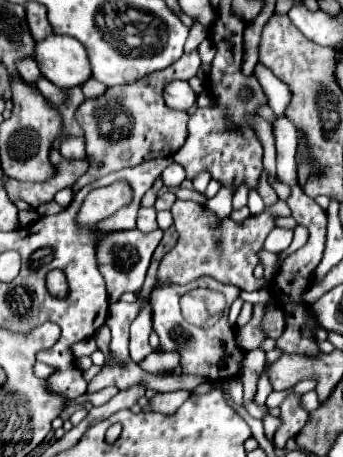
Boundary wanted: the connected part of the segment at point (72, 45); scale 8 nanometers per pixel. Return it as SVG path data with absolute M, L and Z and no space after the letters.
M51 33L35 43L35 63L57 87L83 85L91 77L87 51L75 37Z

